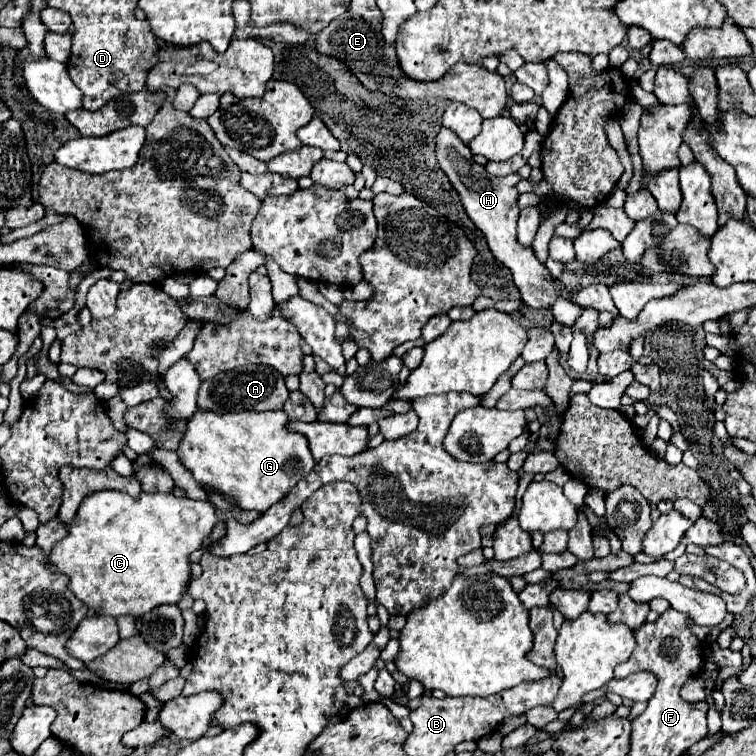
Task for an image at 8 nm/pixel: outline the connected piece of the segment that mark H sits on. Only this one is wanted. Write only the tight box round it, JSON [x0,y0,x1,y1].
[437,128,619,318]

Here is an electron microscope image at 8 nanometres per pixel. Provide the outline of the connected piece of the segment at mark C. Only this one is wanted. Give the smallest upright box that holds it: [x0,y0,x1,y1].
[47,490,217,616]

